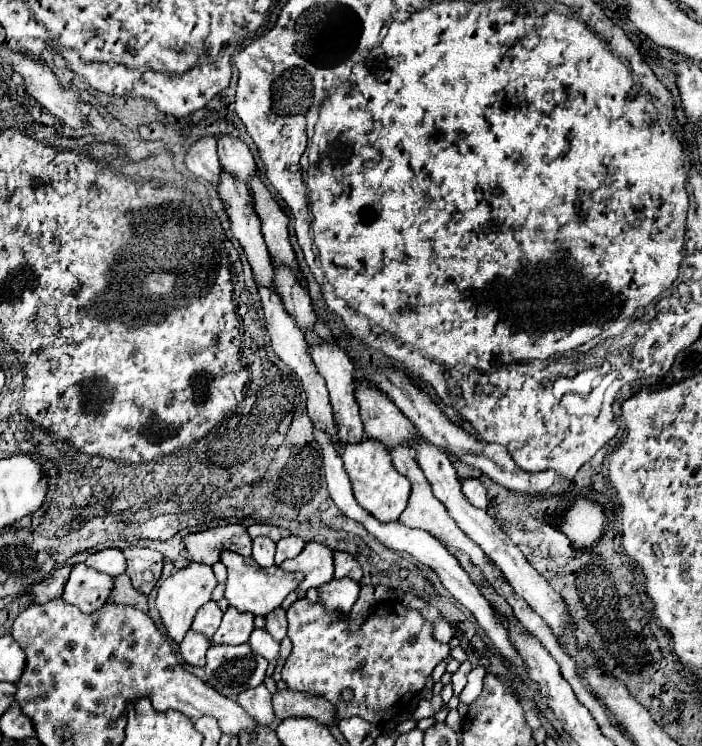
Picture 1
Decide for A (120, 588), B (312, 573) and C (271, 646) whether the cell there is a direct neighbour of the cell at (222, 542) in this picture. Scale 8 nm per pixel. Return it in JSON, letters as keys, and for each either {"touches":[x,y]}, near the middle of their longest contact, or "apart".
{"A":"apart","B":"apart","C":"apart"}

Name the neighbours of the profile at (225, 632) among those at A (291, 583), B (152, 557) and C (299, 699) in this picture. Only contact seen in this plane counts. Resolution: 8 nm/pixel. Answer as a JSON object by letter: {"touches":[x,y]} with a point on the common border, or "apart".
{"A":{"touches":[242,611]},"B":"apart","C":"apart"}

